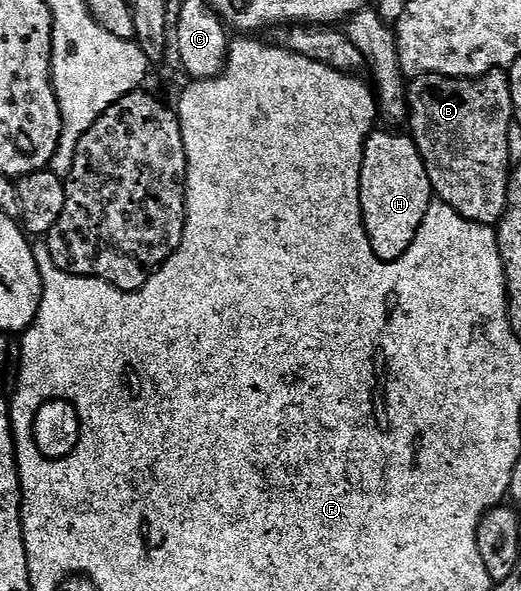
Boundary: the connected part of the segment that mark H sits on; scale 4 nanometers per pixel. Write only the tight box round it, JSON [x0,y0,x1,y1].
[359,130,435,262]

